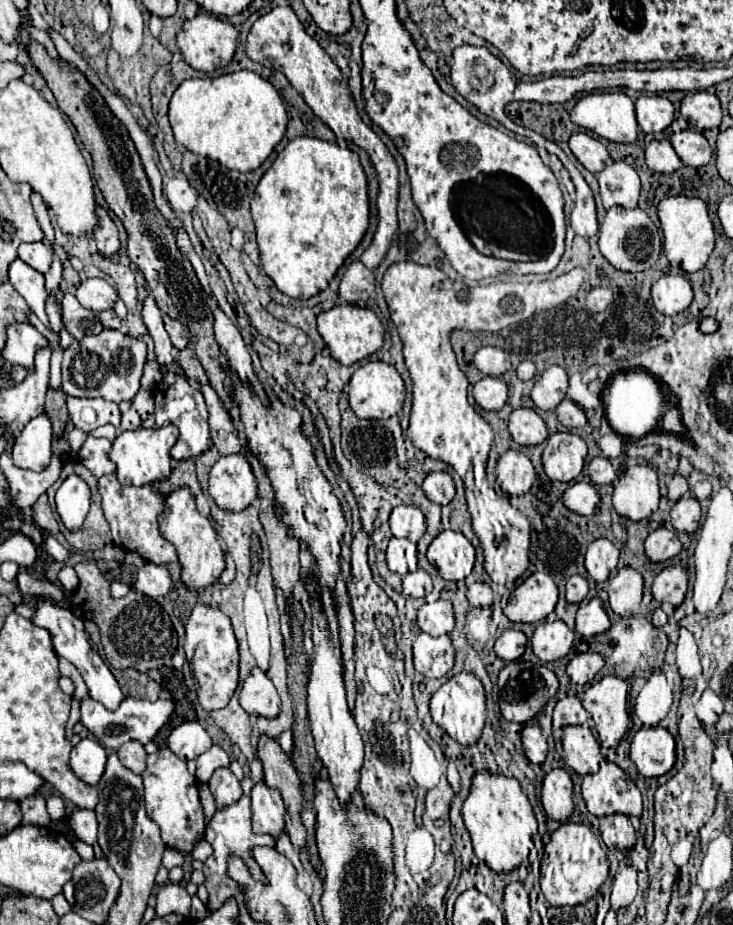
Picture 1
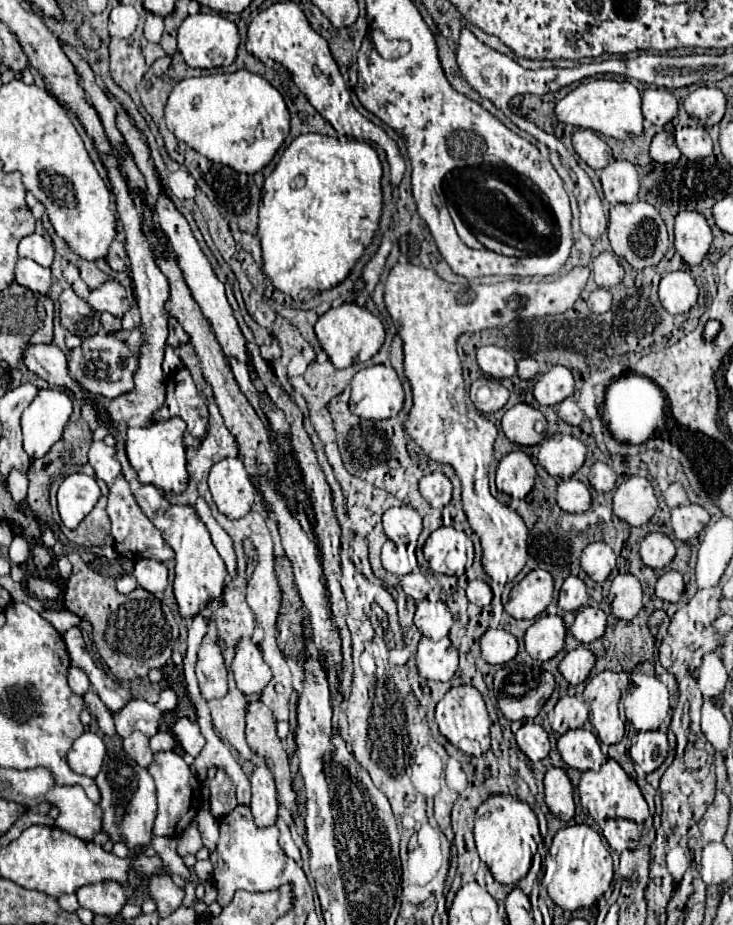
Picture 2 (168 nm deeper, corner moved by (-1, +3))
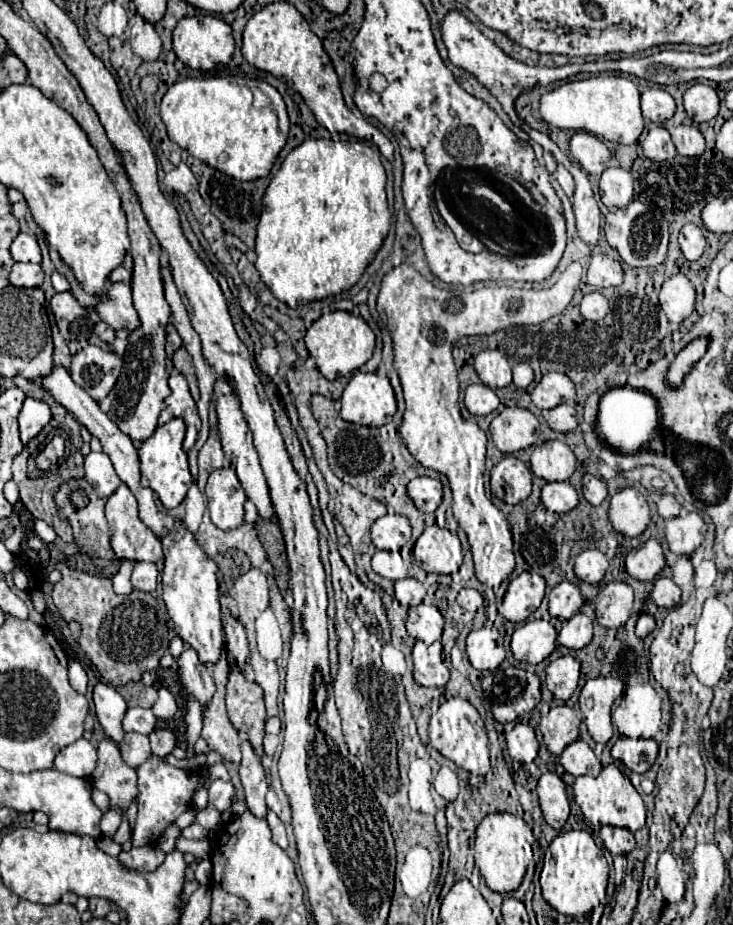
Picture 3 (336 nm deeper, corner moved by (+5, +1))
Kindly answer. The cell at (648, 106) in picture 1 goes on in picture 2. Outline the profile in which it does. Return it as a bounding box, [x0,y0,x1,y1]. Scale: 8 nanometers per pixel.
[642,86,678,128]

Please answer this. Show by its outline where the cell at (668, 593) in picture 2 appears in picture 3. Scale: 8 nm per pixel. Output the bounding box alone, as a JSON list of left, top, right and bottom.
[650,576,680,608]

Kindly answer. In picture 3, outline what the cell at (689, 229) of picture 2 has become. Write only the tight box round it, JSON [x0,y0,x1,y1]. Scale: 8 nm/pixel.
[678,224,706,262]

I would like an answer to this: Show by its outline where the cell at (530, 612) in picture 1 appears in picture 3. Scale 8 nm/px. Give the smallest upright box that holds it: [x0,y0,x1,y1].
[498,572,546,622]

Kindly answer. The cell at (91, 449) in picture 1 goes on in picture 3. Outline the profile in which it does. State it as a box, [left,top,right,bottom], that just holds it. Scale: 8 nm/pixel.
[84,452,120,498]

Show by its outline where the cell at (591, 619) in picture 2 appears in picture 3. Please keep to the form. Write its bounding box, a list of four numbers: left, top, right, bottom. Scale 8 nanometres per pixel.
[558,612,592,650]

